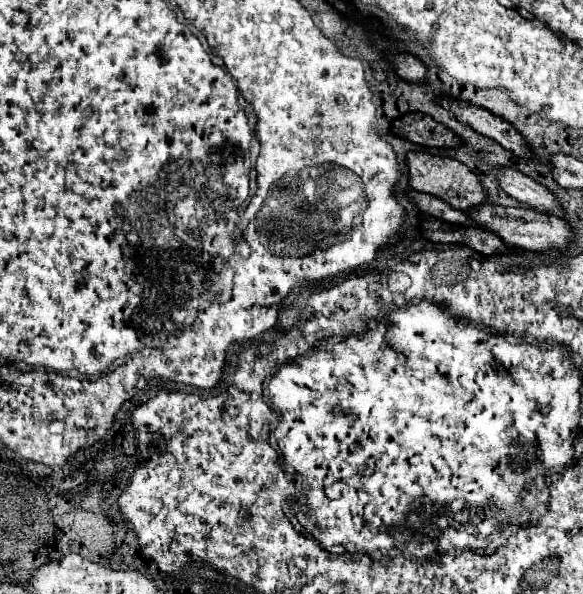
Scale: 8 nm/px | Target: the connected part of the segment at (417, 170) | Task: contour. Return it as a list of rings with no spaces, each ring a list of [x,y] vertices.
[[[410,151],[406,155],[406,163],[408,163],[408,183],[412,189],[440,197],[454,209],[462,211],[462,209],[468,209],[470,205],[480,205],[486,199],[486,193],[484,193],[478,177],[464,163],[460,163],[456,159],[422,153],[422,151]]]

